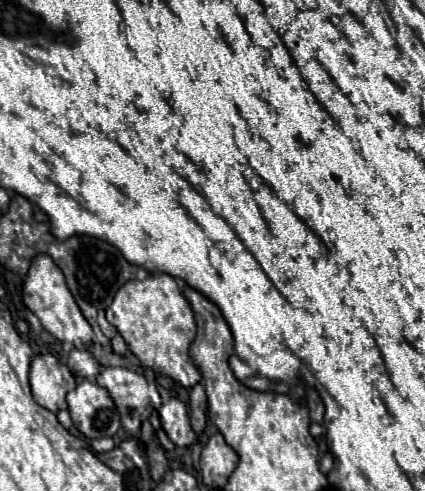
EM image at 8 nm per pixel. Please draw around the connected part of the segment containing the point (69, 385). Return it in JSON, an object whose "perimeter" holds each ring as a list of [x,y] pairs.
{"perimeter":[[[41,354],[31,360],[29,382],[37,404],[41,404],[51,412],[67,408],[65,394],[75,388],[73,374],[53,354]]]}

